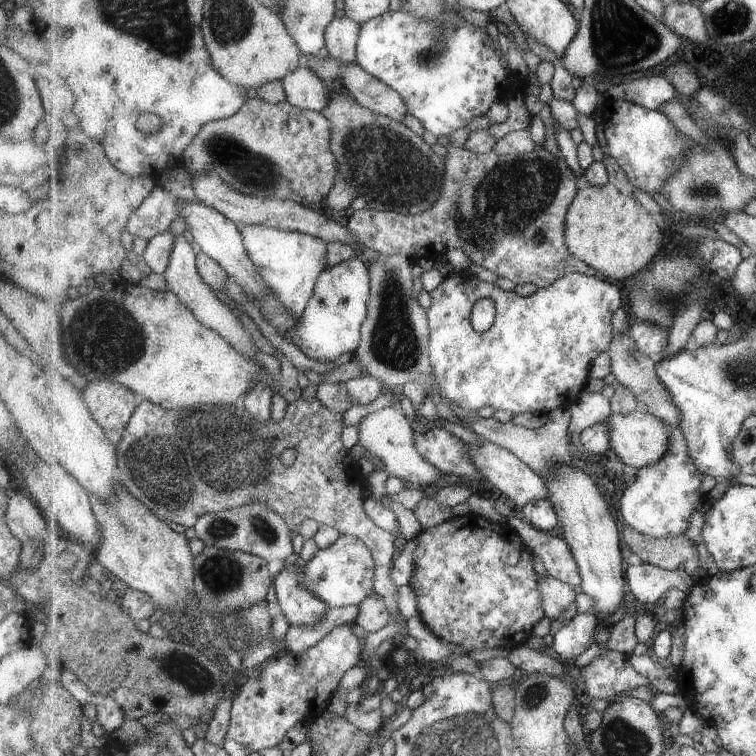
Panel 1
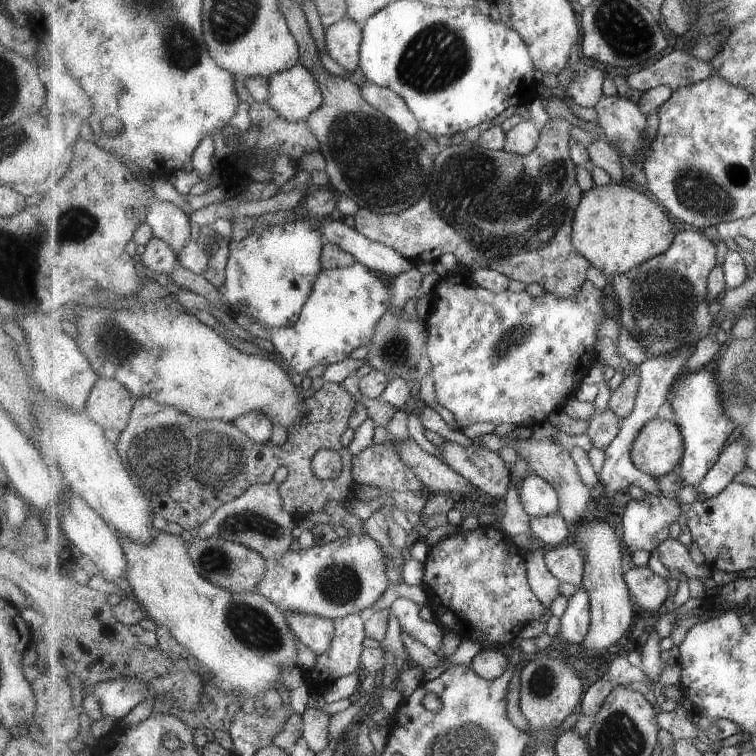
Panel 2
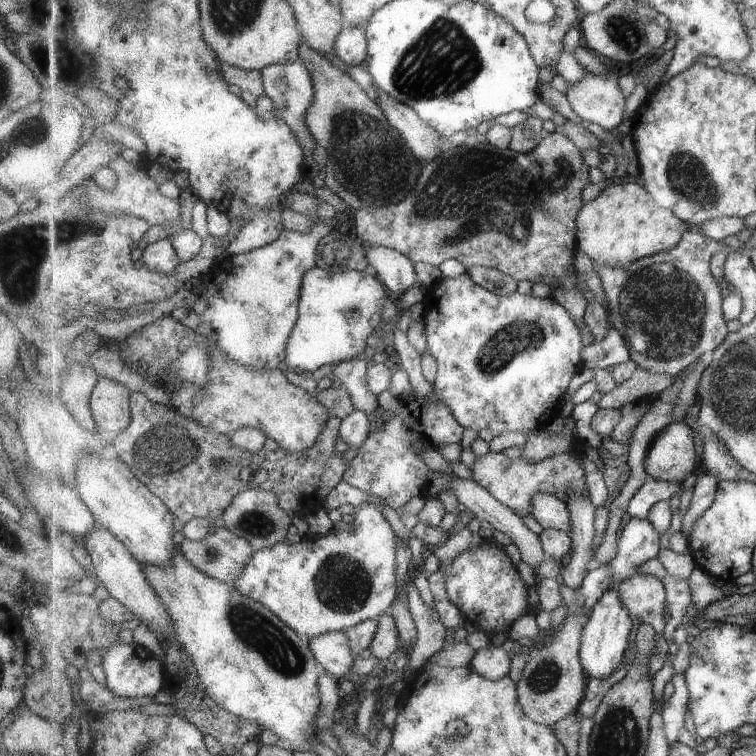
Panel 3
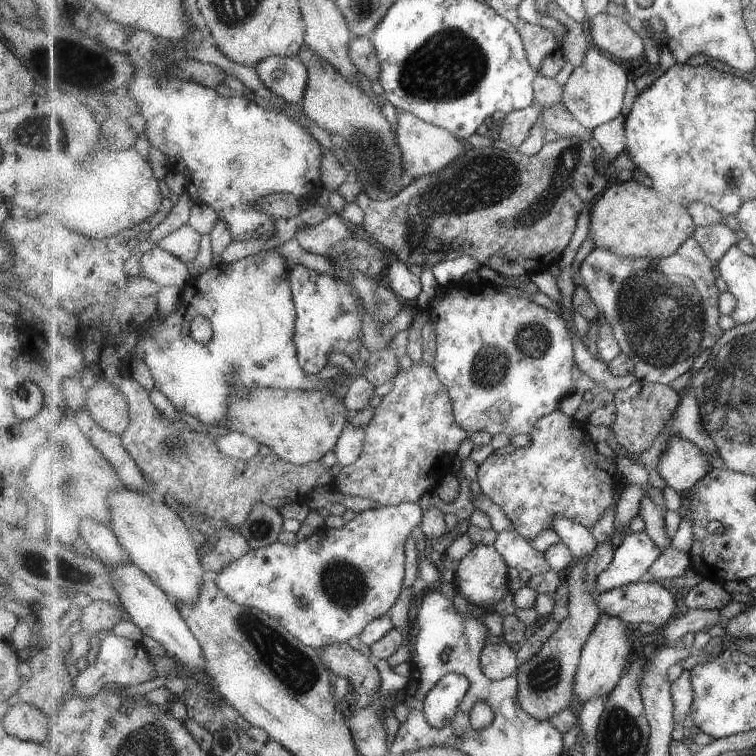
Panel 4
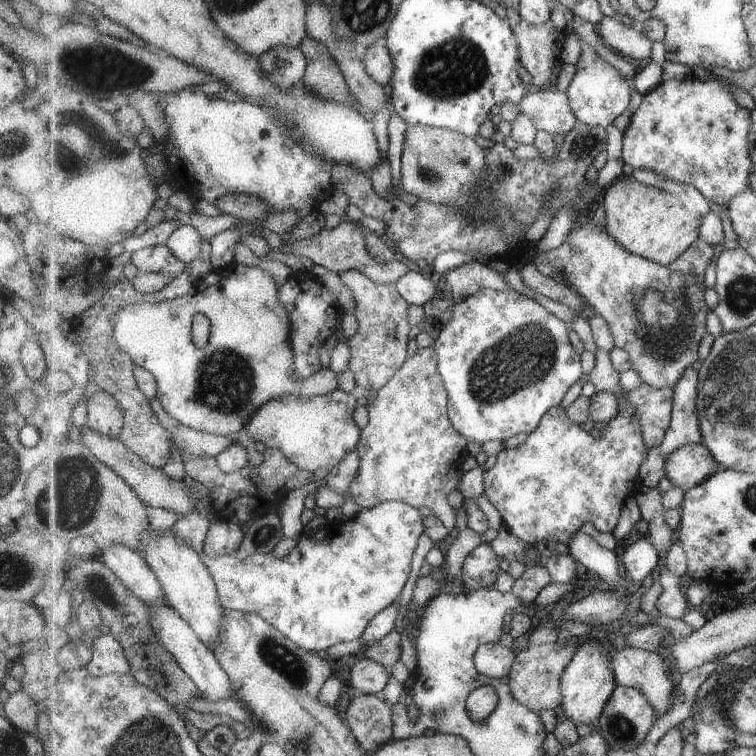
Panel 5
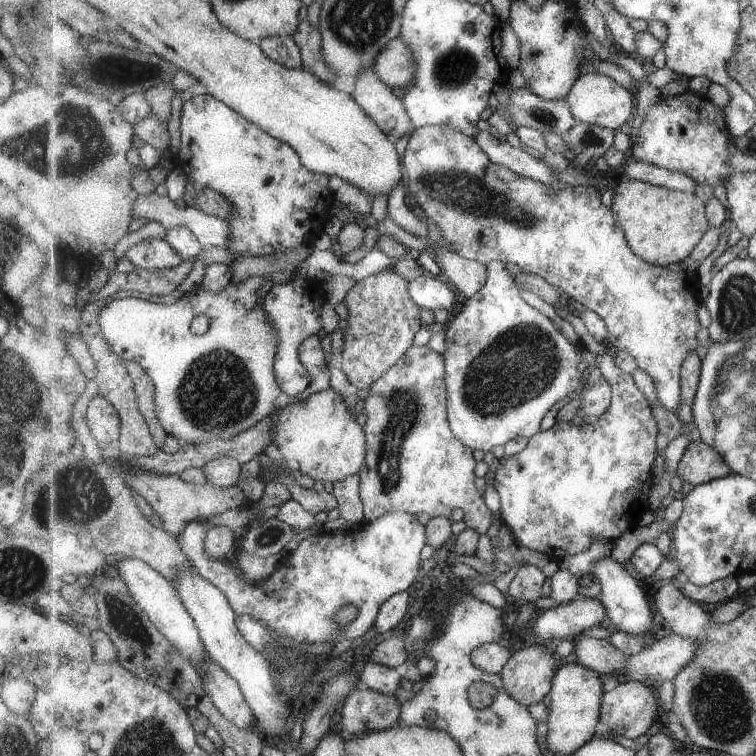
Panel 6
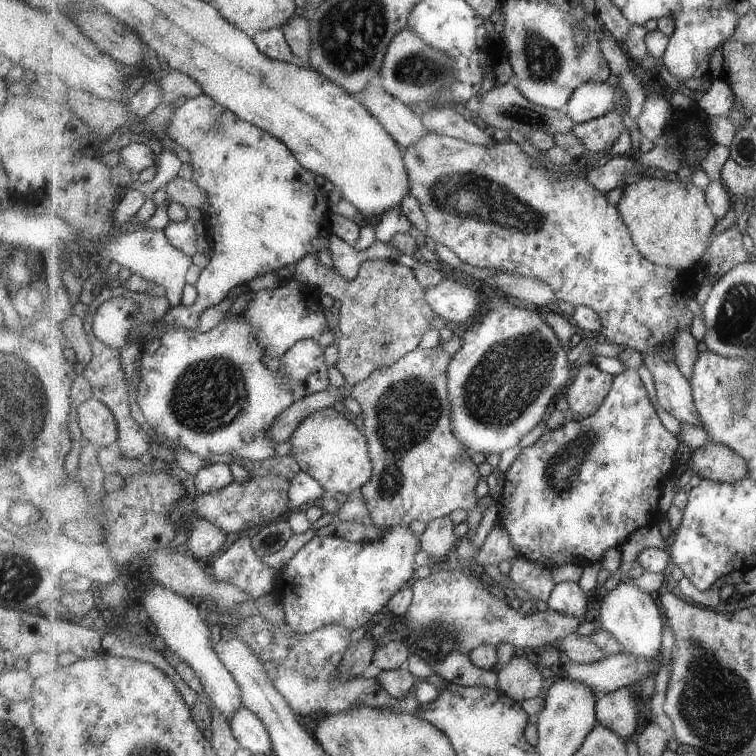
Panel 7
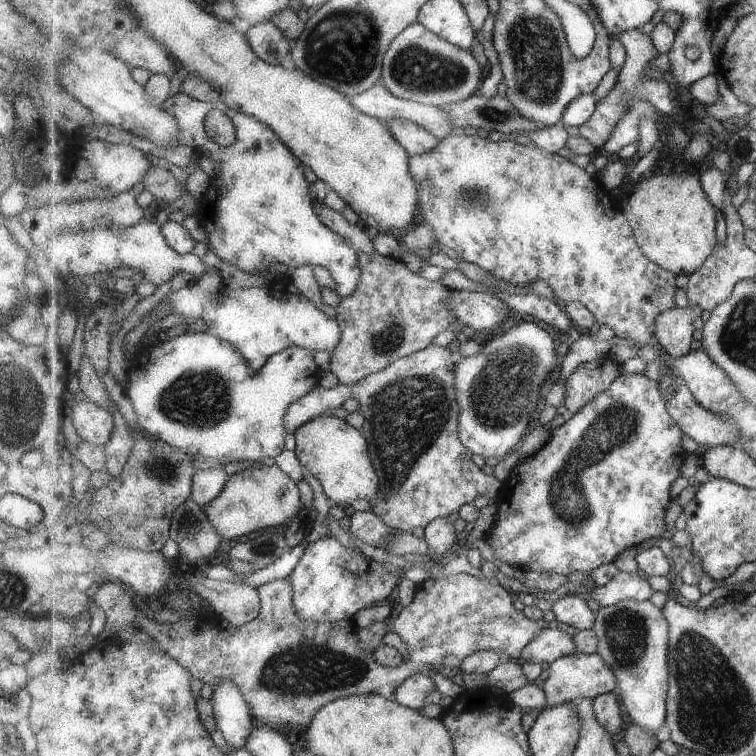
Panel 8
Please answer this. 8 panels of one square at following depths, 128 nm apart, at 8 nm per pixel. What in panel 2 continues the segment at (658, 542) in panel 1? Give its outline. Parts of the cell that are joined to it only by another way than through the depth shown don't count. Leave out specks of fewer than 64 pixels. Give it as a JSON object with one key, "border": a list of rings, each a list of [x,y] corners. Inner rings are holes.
{"border":[[[669,538],[665,540],[657,550],[661,557],[660,560],[668,569],[678,569],[689,578],[705,579],[711,578],[711,568],[705,563],[697,565],[691,560],[691,552],[685,544],[679,540]]]}

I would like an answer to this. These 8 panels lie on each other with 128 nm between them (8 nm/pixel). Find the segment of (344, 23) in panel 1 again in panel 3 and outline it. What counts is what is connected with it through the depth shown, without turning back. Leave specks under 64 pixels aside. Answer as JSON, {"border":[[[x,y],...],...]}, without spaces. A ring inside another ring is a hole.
{"border":[[[346,25],[337,40],[336,56],[349,67],[364,65],[369,57],[366,30]]]}

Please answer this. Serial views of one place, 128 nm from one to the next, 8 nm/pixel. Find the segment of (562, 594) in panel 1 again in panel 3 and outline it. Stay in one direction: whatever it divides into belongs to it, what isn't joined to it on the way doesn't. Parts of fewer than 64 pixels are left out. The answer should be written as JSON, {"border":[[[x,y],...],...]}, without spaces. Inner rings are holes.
{"border":[[[434,473],[432,480],[427,488],[428,494],[437,496],[442,490],[451,490],[456,496],[459,504],[463,504],[474,516],[478,517],[482,522],[489,522],[495,530],[507,534],[512,542],[520,549],[522,560],[533,569],[539,564],[542,564],[547,556],[545,555],[540,536],[531,532],[522,518],[519,517],[511,508],[503,505],[499,500],[496,500],[485,488],[482,488],[474,479],[465,480],[453,477],[447,474]]]}

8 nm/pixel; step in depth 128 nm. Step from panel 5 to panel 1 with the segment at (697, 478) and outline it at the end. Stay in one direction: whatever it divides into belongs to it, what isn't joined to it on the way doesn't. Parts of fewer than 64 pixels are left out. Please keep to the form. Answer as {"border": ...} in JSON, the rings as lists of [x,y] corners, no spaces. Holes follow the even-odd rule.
{"border":[[[643,409],[629,415],[612,414],[607,424],[611,430],[611,449],[625,465],[639,470],[656,464],[669,453],[675,428]]]}

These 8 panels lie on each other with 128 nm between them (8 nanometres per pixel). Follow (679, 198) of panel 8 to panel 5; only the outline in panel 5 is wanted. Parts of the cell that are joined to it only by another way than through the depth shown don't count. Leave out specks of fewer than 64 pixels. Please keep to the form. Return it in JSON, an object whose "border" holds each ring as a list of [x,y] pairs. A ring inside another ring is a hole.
{"border":[[[633,177],[617,179],[608,188],[603,202],[607,232],[633,254],[668,265],[700,238],[703,216],[686,207],[679,197],[637,182]]]}

